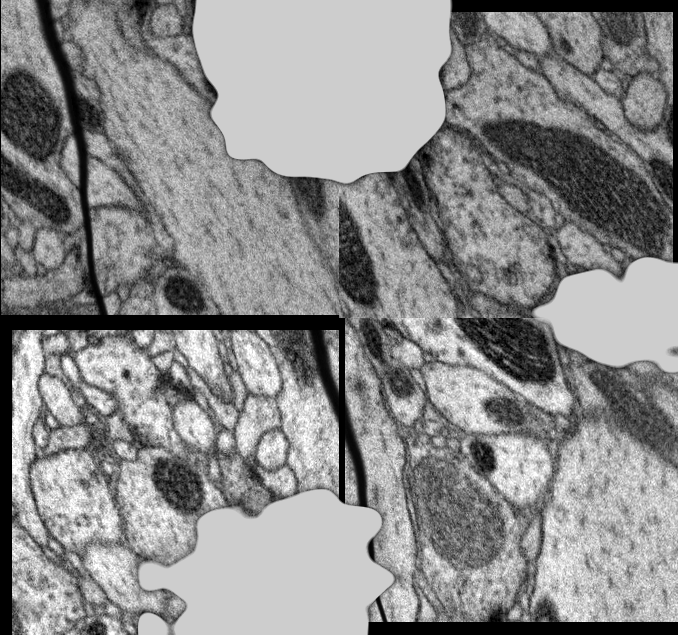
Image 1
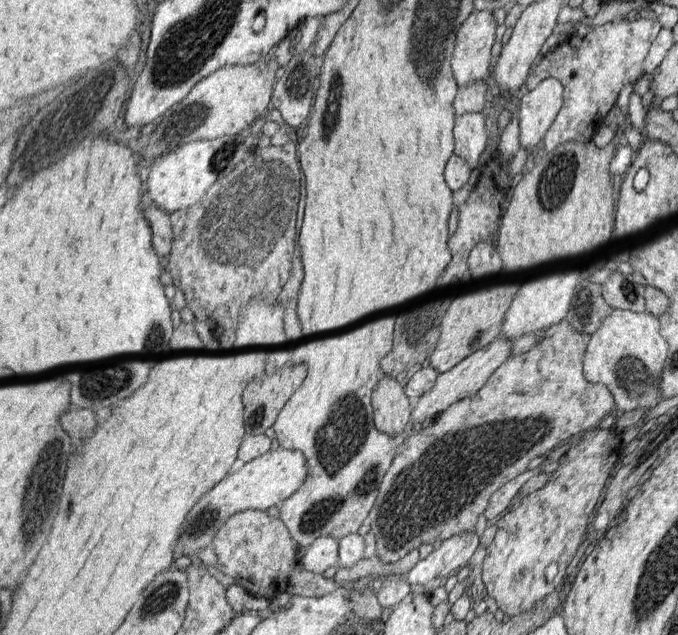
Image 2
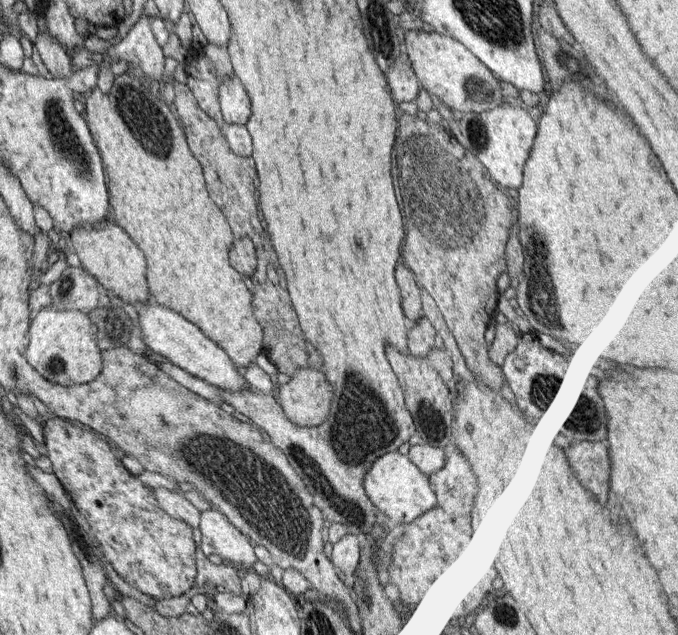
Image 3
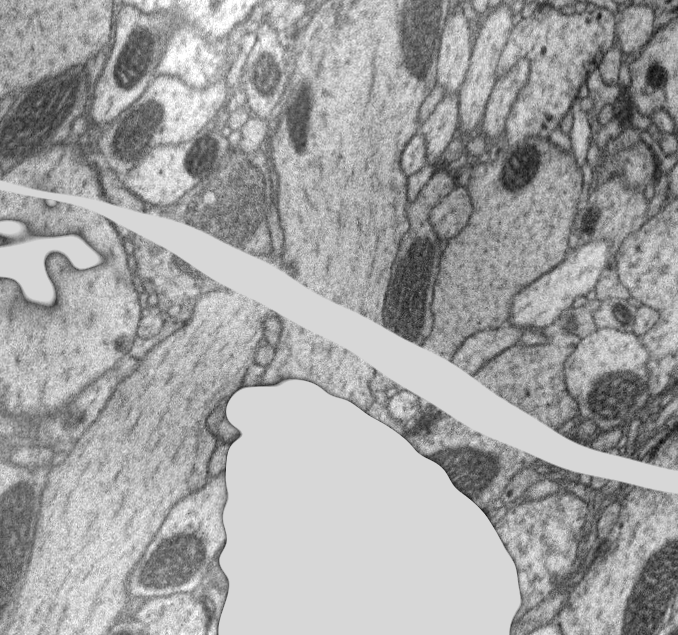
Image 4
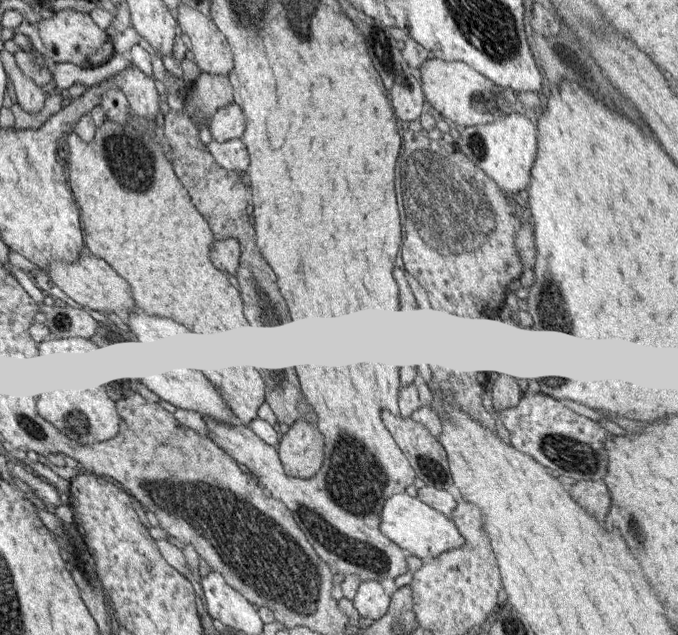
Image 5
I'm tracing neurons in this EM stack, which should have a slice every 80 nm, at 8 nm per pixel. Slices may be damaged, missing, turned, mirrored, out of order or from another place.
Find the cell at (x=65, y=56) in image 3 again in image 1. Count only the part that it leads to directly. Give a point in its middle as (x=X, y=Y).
(x=57, y=396)

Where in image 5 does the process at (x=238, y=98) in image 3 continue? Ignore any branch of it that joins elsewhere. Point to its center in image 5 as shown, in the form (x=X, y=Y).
(x=228, y=124)

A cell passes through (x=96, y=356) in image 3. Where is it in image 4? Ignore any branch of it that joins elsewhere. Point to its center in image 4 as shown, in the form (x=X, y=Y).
(x=606, y=376)

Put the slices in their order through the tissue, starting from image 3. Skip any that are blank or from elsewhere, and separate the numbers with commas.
3, 5, 1, 2, 4

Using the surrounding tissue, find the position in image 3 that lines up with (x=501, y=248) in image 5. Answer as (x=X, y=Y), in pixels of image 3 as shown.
(x=490, y=242)

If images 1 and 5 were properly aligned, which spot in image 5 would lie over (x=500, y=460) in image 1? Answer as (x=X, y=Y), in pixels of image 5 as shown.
(x=487, y=149)

